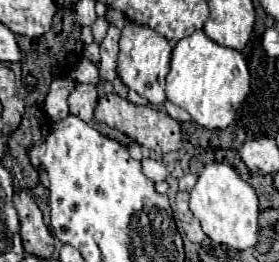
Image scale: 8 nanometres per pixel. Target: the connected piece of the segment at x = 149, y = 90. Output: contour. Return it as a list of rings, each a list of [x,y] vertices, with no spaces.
[[[128,22],[122,28],[122,38],[120,38],[120,56],[118,56],[118,76],[122,82],[130,88],[136,90],[142,98],[146,98],[150,104],[160,106],[166,102],[164,94],[164,80],[170,70],[170,44],[168,40],[154,32],[148,26],[140,26],[134,22]]]

